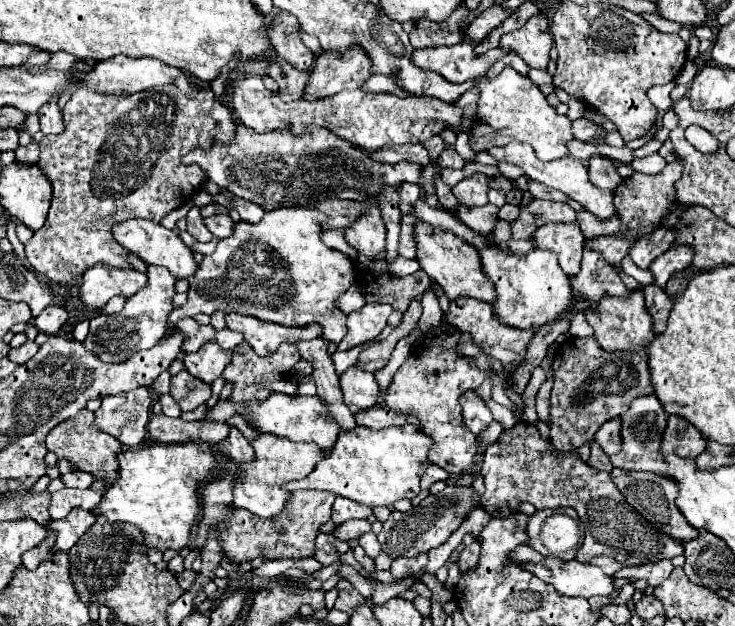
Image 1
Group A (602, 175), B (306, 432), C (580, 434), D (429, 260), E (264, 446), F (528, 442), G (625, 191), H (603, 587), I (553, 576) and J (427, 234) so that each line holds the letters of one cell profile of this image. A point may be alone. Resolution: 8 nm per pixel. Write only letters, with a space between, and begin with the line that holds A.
A
B
C
D J
E
F
G
H I

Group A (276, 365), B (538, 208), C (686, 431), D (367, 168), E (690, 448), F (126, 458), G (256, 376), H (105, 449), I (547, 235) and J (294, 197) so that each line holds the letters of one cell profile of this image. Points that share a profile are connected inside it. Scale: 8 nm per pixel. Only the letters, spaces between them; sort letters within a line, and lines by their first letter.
A G
B
C E
D J
F
H
I

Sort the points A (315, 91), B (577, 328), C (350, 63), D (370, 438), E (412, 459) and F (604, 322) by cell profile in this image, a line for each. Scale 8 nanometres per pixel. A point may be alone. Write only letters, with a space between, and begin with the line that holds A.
A C
B
D E
F

